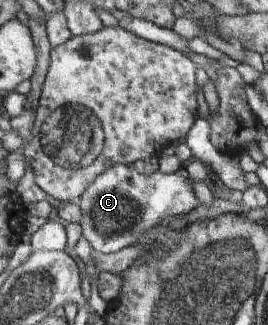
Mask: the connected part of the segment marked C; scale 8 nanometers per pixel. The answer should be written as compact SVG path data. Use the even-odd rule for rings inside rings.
M115 165L96 178L76 202L81 208L83 236L93 249L103 253L133 246L151 227L165 219L187 214L202 204L195 187L182 171L169 174L157 171L146 175L135 170L135 166Z

